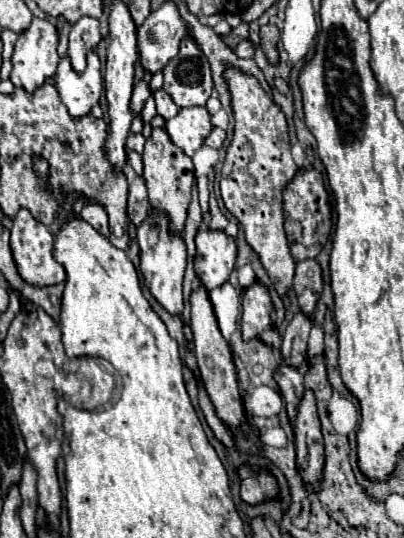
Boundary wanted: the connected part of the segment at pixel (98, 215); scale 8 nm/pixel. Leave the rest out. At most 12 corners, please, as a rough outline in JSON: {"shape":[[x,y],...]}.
{"shape":[[86,205],[80,217],[98,233],[110,235],[108,215],[98,205]]}

